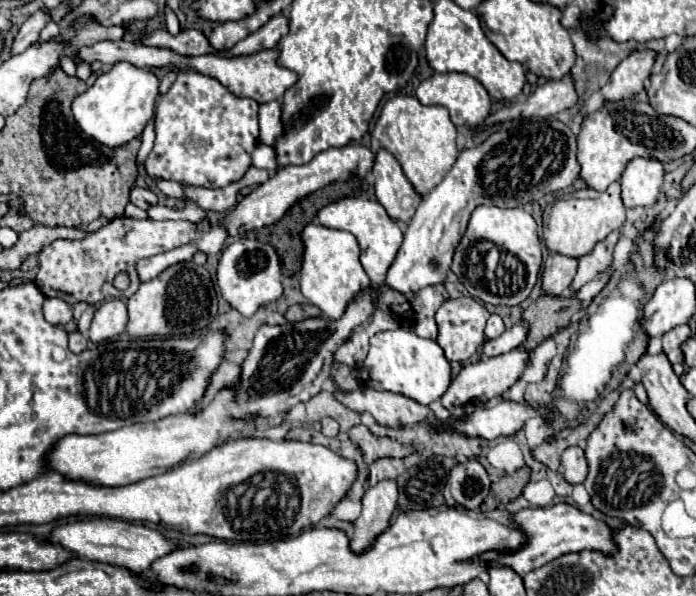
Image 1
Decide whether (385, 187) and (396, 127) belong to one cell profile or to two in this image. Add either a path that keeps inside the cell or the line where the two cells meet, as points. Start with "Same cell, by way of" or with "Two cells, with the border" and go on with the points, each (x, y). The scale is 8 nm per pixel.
Two cells, with the border (376, 146), (385, 148), (398, 160), (404, 176), (412, 184), (416, 194), (422, 197)

